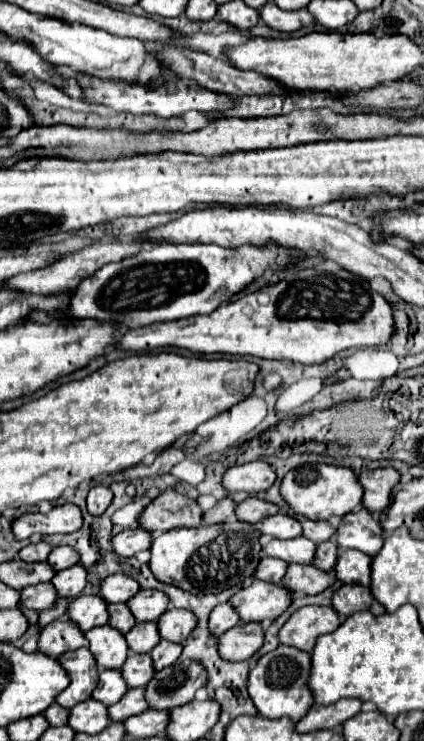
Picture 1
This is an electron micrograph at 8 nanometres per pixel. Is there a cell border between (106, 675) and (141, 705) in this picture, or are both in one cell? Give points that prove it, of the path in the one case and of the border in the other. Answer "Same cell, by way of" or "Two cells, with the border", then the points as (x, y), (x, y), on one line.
Two cells, with the border (108, 707), (112, 706), (113, 704), (117, 704), (117, 702), (120, 702), (121, 698), (124, 698), (125, 694), (127, 694), (127, 690), (130, 689)

